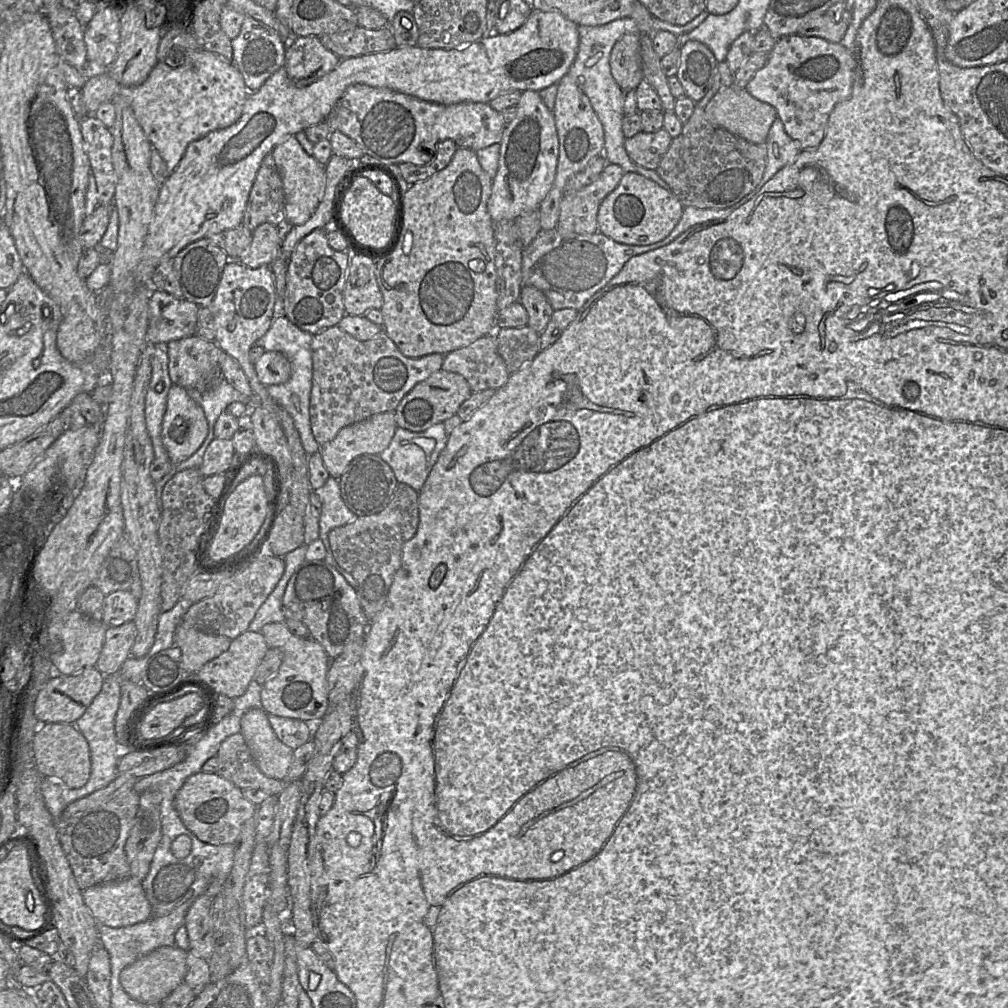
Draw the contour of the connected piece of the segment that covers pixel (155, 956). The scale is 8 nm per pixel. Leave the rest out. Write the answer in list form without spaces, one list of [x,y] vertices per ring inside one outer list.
[[[176,945],[162,946],[144,955],[120,973],[120,982],[126,993],[134,1000],[144,1004],[159,1005],[182,982],[187,972],[187,951]]]

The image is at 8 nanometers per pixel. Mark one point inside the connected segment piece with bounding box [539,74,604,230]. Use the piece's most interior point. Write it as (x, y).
(580, 133)

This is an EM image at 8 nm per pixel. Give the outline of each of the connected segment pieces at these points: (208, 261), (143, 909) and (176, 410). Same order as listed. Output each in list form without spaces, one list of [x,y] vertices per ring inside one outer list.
[[[206,237],[182,248],[172,259],[184,299],[208,307],[229,257]]]
[[[132,876],[93,885],[83,890],[82,895],[99,924],[126,927],[144,922],[151,915],[142,881]]]
[[[173,384],[167,396],[161,439],[174,465],[188,459],[205,440],[208,423],[202,407],[181,386]]]

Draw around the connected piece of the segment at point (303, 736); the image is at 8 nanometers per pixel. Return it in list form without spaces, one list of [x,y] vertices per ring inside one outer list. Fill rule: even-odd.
[[[272,714],[267,717],[279,740],[293,750],[313,738],[314,727],[310,723]]]

